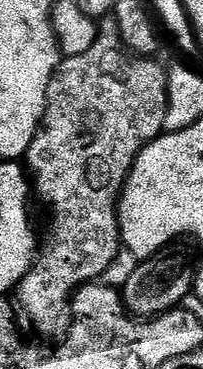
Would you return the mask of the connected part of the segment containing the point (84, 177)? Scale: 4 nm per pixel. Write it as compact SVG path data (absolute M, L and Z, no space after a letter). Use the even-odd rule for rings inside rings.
M108 16L99 22L99 39L82 56L63 58L55 75L51 77L51 83L47 89L47 107L43 113L43 118L39 122L39 130L33 136L25 155L25 166L29 171L30 181L33 183L34 193L43 201L43 206L47 209L47 214L51 219L47 222L47 235L42 235L41 245L37 250L37 257L31 270L17 287L19 302L17 306L20 311L27 313L27 318L43 334L55 334L66 331L71 318L71 300L76 290L80 290L88 284L95 284L99 278L115 262L115 257L121 254L121 239L119 236L119 200L123 196L123 187L127 185L127 178L131 175L133 164L137 156L144 148L158 138L165 130L165 116L167 115L167 73L166 69L158 66L155 58L140 58L128 52L123 41L119 38L119 29L114 17Z

